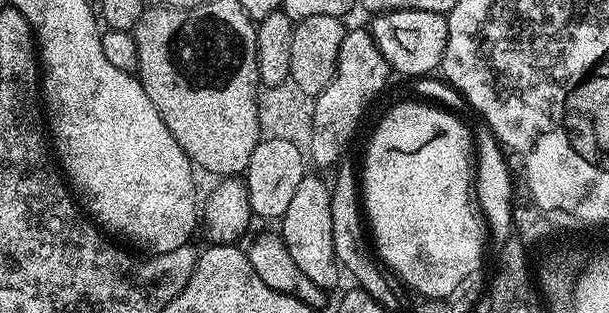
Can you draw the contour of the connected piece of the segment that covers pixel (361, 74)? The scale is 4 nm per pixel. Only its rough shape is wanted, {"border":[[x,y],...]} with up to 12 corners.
{"border":[[347,30],[314,99],[308,159],[333,168],[392,75],[369,30]]}

